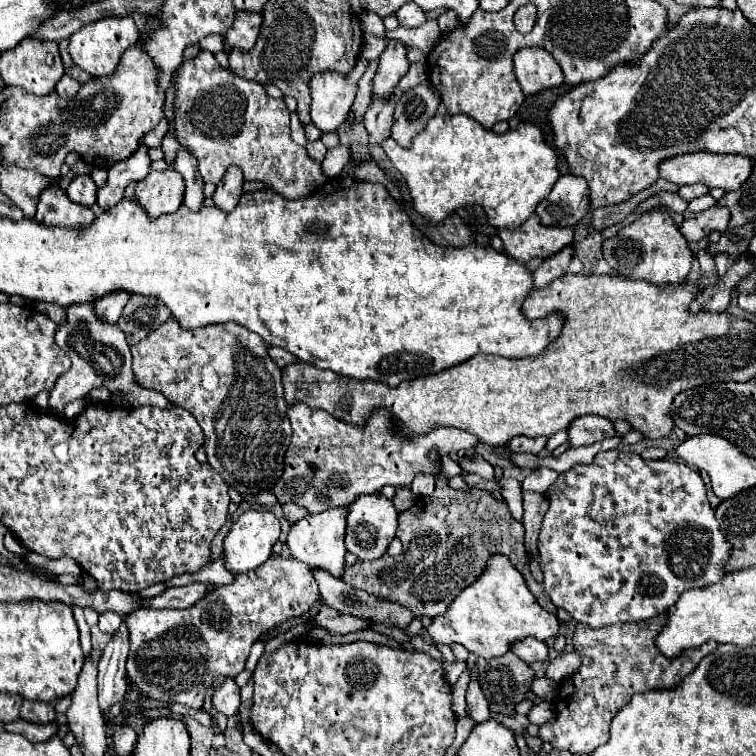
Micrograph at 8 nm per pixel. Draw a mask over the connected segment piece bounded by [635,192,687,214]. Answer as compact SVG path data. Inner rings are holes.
M659 192L659 194L647 198L645 202L641 202L635 212L647 212L649 208L655 208L655 206L667 206L669 210L679 212L679 214L683 214L687 210L687 202L679 194L675 194L675 192Z

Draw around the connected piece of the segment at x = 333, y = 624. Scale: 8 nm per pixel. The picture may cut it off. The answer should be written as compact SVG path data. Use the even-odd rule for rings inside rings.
M321 606L319 614L315 616L315 626L323 626L329 632L337 632L337 634L347 634L347 632L367 628L369 620L353 618L347 614L337 614L337 610L329 610L329 606Z

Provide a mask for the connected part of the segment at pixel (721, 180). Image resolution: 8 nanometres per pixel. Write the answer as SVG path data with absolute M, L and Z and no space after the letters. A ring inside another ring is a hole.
M695 152L695 154L681 154L669 160L663 160L659 164L659 178L665 178L677 186L701 182L709 188L723 188L725 192L731 192L731 190L737 190L745 182L751 166L753 166L751 158L741 158L737 154L721 156L721 154L709 154L709 152Z

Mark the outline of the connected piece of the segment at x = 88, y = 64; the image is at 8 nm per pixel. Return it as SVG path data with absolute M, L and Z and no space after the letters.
M129 16L125 18L103 18L91 24L85 24L69 38L69 54L77 66L81 66L85 72L89 72L93 78L97 76L109 76L117 68L121 54L129 48L133 48L139 42L137 26L133 26L133 20Z

